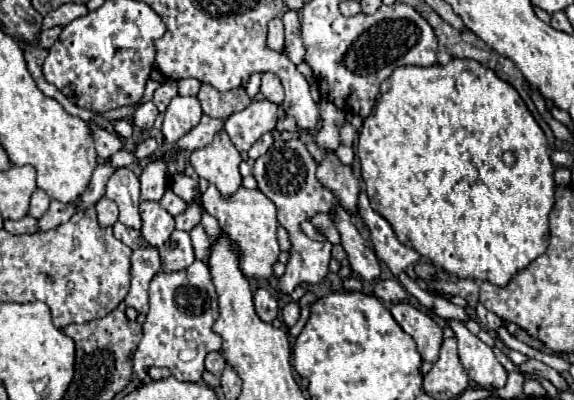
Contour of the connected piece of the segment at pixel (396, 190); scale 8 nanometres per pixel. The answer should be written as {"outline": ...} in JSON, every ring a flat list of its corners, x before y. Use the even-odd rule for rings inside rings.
{"outline":[[450,60,446,66,434,64,428,68,422,66,400,66,392,72,388,80,380,86,380,98,372,114,364,120,358,138,358,156,362,164,362,178,366,182,366,192,370,198,372,208,390,222,398,240,416,250,420,256,428,258,434,266,456,274,458,278,472,278,472,280,486,280,496,286,506,286,520,270,524,270,536,256,540,256,548,248,548,214,554,208,554,164,548,156,548,142,526,108,520,94,504,80,500,80,490,68,478,64,476,60]]}

